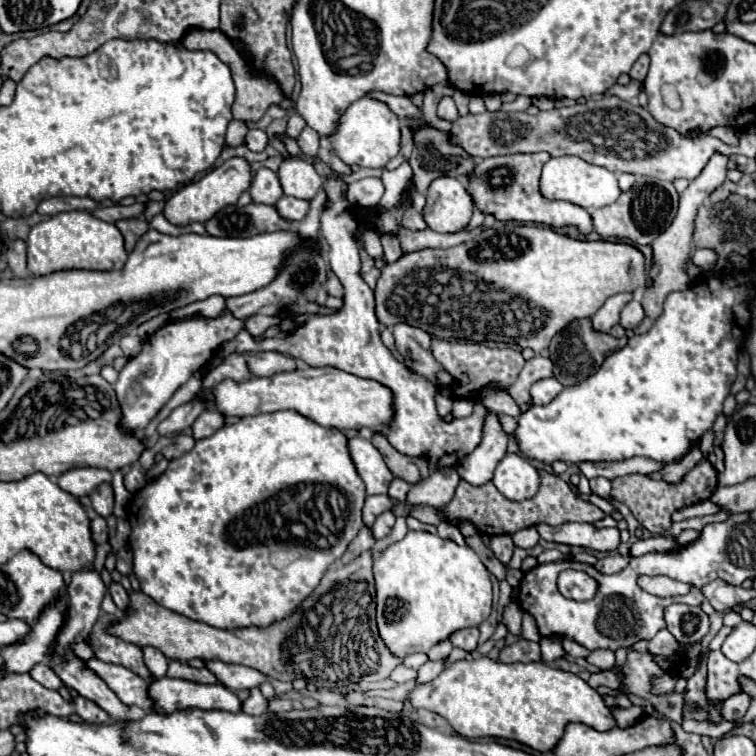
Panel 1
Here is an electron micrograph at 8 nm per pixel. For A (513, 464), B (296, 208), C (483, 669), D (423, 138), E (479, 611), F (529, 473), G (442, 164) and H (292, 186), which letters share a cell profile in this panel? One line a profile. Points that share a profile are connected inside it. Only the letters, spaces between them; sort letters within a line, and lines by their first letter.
A F
B
C
D G
E
H

